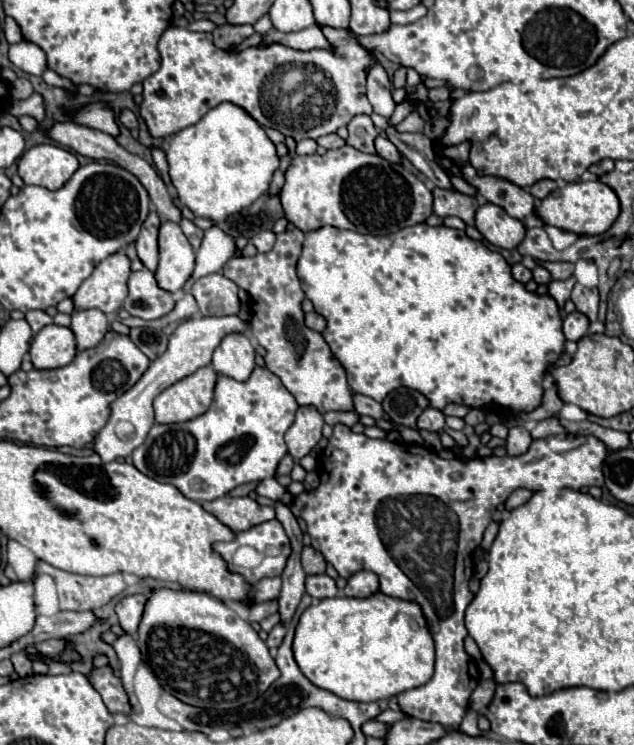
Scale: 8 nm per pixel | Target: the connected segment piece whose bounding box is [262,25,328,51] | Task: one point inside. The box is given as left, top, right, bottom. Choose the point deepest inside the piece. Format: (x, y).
(310, 38)

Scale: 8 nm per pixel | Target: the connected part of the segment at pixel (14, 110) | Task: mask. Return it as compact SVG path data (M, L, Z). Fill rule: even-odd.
M38 93L32 95L30 99L22 101L22 103L12 103L8 111L10 111L12 115L30 115L30 117L34 117L38 123L42 123L44 117L46 117L44 99L42 99ZM36 97L38 97L38 99L36 99Z

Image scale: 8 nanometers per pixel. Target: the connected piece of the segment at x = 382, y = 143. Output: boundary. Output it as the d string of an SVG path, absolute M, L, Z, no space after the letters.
M378 135L376 141L374 141L374 145L376 145L376 151L378 151L380 157L388 159L390 163L398 163L398 161L400 161L400 151L398 151L390 141L388 141L388 137Z

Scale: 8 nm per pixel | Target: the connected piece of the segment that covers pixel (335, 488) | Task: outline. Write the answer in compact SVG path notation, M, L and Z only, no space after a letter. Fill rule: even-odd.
M334 425L334 433L320 457L320 485L312 491L302 491L292 501L292 513L308 525L308 535L312 547L324 555L324 559L340 573L340 577L350 577L358 571L374 571L380 577L380 589L384 595L398 597L404 601L414 601L420 605L426 625L436 643L436 665L434 675L428 683L408 689L398 695L400 709L416 719L434 721L444 727L458 727L460 719L468 709L468 699L476 689L480 675L474 659L464 651L464 637L468 635L464 627L464 611L472 601L469 583L474 571L474 551L482 541L482 533L492 521L492 513L500 503L504 503L514 489L574 489L580 487L602 487L602 461L606 457L606 447L596 437L574 437L574 435L550 435L544 439L534 439L530 449L518 457L474 457L474 459L442 459L434 451L418 445L408 445L402 441L380 441L370 439L364 433L354 433L346 425ZM450 473L460 473L460 479L450 479ZM422 495L434 495L438 499L416 499Z

